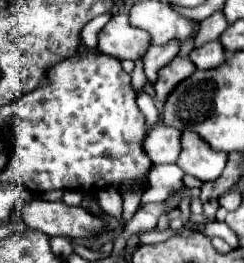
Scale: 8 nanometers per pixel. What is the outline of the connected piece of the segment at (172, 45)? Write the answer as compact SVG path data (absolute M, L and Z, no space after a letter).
M170 41L166 45L152 45L148 49L148 53L142 57L142 63L144 63L144 73L146 73L146 79L150 85L154 85L158 81L158 71L176 57L178 49L180 49L180 45L176 41Z

